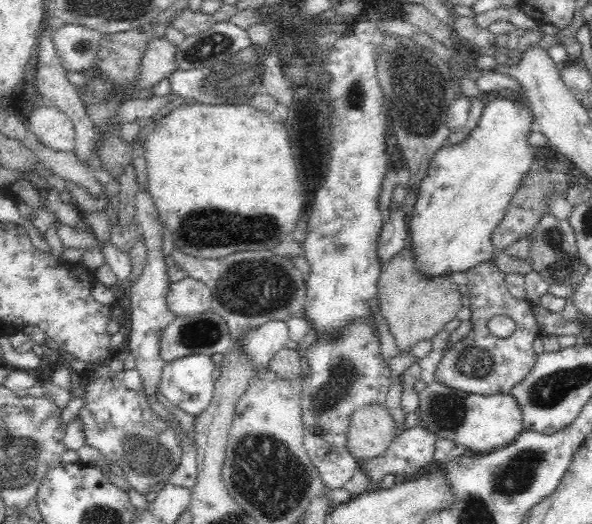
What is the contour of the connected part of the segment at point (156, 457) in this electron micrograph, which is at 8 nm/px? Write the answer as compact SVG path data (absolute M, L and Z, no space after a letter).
M108 376L94 378L93 382L89 382L87 386L83 387L82 395L84 404L77 418L84 423L85 443L99 450L108 462L119 466L123 470L124 478L137 492L152 496L154 494L152 485L154 484L158 488L165 484L181 462L181 447L174 430L166 420L153 412L152 403L145 394L125 387L119 379Z

